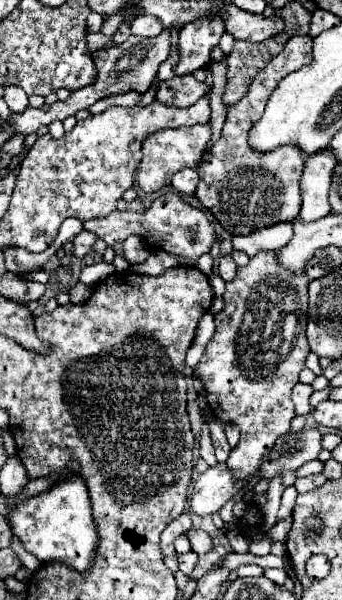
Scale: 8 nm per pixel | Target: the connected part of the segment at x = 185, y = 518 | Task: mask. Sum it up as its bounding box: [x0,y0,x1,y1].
[161,515,191,555]

